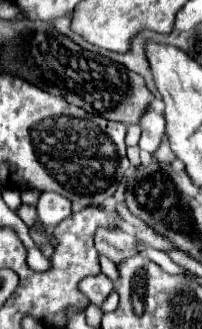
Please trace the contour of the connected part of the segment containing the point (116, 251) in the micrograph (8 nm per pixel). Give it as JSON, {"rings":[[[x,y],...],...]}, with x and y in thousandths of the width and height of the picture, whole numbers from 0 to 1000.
{"rings":[[[584,693],[475,705],[475,760],[495,766],[495,778],[545,784],[564,802],[604,802],[624,784],[673,778],[673,736],[673,717]]]}

